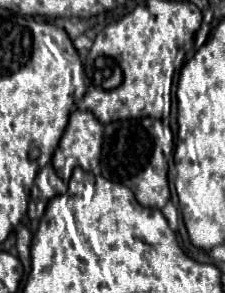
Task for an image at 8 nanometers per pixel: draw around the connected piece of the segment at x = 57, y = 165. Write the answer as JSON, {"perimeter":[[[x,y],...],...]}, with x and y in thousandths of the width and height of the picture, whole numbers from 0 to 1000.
{"perimeter":[[[333,372],[307,399],[307,427],[271,468],[227,563],[280,618],[307,618],[333,570],[422,584],[440,570],[440,529],[458,488],[449,420],[404,379]]]}

